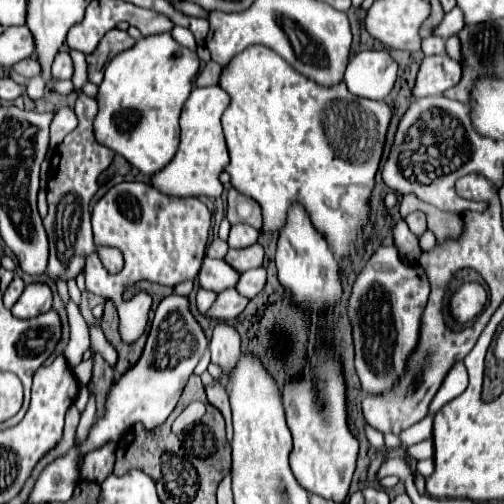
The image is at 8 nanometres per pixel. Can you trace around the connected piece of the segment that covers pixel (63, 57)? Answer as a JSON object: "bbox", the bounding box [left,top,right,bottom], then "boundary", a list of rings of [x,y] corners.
{"bbox":[52,50,72,78],"boundary":[[[60,50],[52,64],[52,76],[54,78],[72,78],[72,60],[66,50]]]}

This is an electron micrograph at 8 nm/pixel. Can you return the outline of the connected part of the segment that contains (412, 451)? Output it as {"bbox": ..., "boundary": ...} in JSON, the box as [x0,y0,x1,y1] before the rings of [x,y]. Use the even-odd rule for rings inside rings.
{"bbox":[404,438,434,460],"boundary":[[[428,438],[428,440],[420,442],[420,444],[414,444],[414,446],[410,446],[410,448],[404,450],[404,456],[410,458],[410,460],[432,458],[432,454],[434,454],[434,442],[432,442],[432,438]]]}

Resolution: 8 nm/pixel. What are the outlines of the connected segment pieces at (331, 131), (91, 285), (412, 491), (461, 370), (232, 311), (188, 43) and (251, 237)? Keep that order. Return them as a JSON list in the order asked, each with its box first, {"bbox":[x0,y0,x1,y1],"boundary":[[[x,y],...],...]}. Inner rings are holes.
[{"bbox":[218,46,390,258],"boundary":[[[248,46],[222,66],[218,86],[228,92],[230,104],[222,114],[222,128],[230,150],[230,164],[226,172],[232,176],[232,186],[254,198],[262,206],[264,232],[278,232],[286,220],[292,202],[304,204],[312,224],[334,246],[336,258],[350,254],[354,240],[368,222],[368,200],[374,188],[374,176],[380,166],[382,146],[390,124],[390,108],[384,102],[356,98],[348,92],[344,82],[324,90],[316,82],[300,78],[274,50],[266,46]]]},{"bbox":[84,182,210,342],"boundary":[[[146,182],[116,184],[96,202],[92,210],[94,244],[118,248],[124,256],[124,268],[120,274],[112,276],[100,262],[98,252],[92,252],[84,268],[86,290],[116,304],[120,316],[120,336],[124,342],[134,342],[134,338],[146,330],[148,310],[152,306],[152,297],[146,291],[139,292],[128,302],[122,300],[124,288],[140,280],[158,282],[162,286],[176,286],[184,280],[194,280],[208,244],[210,218],[210,210],[198,198],[172,200]]]},{"bbox":[376,458,418,498],"boundary":[[[388,458],[380,470],[376,472],[376,480],[380,482],[384,476],[392,476],[392,474],[398,474],[400,480],[406,484],[406,490],[408,490],[408,496],[414,498],[418,494],[414,482],[412,482],[412,476],[410,476],[410,468],[408,468],[408,462],[404,458]]]},{"bbox":[430,362,468,414],"boundary":[[[456,362],[456,364],[450,368],[448,376],[444,378],[440,390],[436,392],[436,396],[434,396],[434,400],[432,400],[432,406],[430,406],[430,412],[432,412],[432,414],[438,412],[440,406],[444,406],[444,404],[450,402],[452,398],[456,398],[460,392],[464,392],[466,386],[468,386],[466,366],[464,366],[464,362]]]},{"bbox":[206,288,248,322],"boundary":[[[228,288],[216,296],[214,304],[206,312],[206,318],[216,322],[230,322],[246,308],[246,304],[248,304],[248,298],[236,294],[234,288]]]},{"bbox":[170,26,196,50],"boundary":[[[174,26],[174,28],[170,30],[170,34],[172,34],[172,38],[174,38],[178,44],[182,44],[182,46],[186,46],[186,48],[190,48],[190,50],[196,50],[196,42],[194,42],[190,30],[184,30],[184,28],[180,28],[180,26]]]},{"bbox":[228,224,258,248],"boundary":[[[234,224],[230,228],[230,236],[228,236],[230,248],[248,248],[256,244],[256,240],[258,240],[258,230],[248,224]]]}]

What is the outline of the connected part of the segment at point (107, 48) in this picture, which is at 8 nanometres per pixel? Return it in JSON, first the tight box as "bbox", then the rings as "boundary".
{"bbox":[86,30,136,84],"boundary":[[[110,30],[106,32],[106,36],[100,40],[98,48],[86,56],[86,62],[88,62],[88,80],[92,84],[100,84],[102,82],[102,76],[104,76],[104,66],[114,58],[118,56],[120,52],[132,48],[136,44],[134,38],[128,36],[128,32],[122,32],[122,30]]]}

